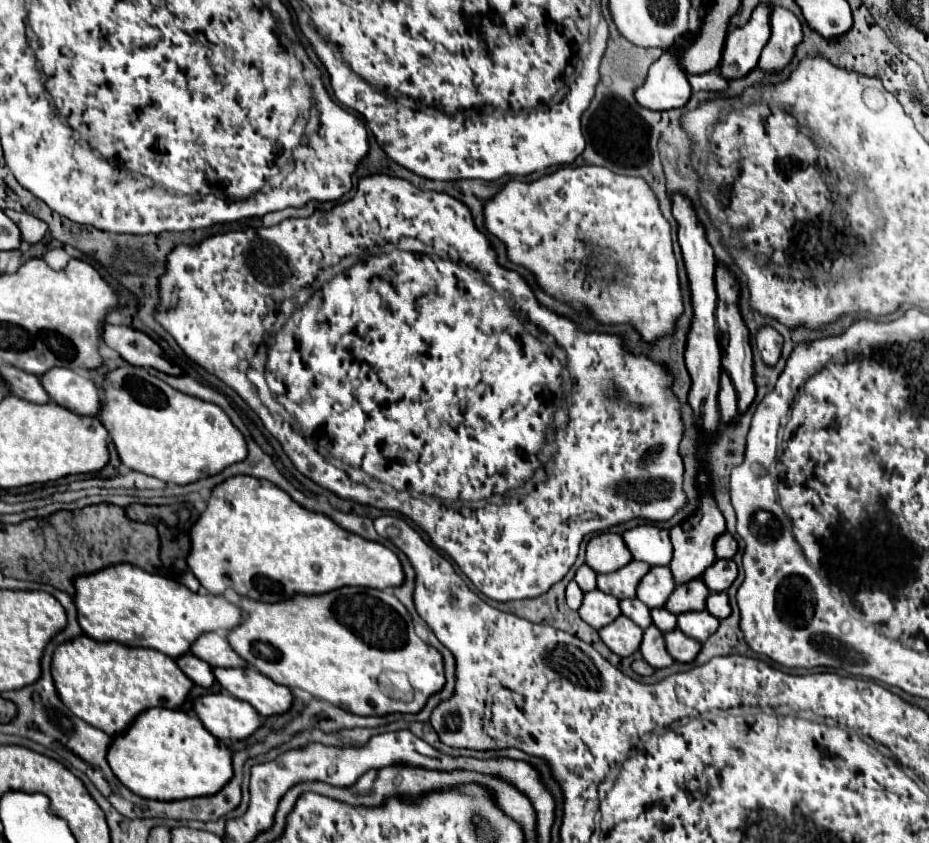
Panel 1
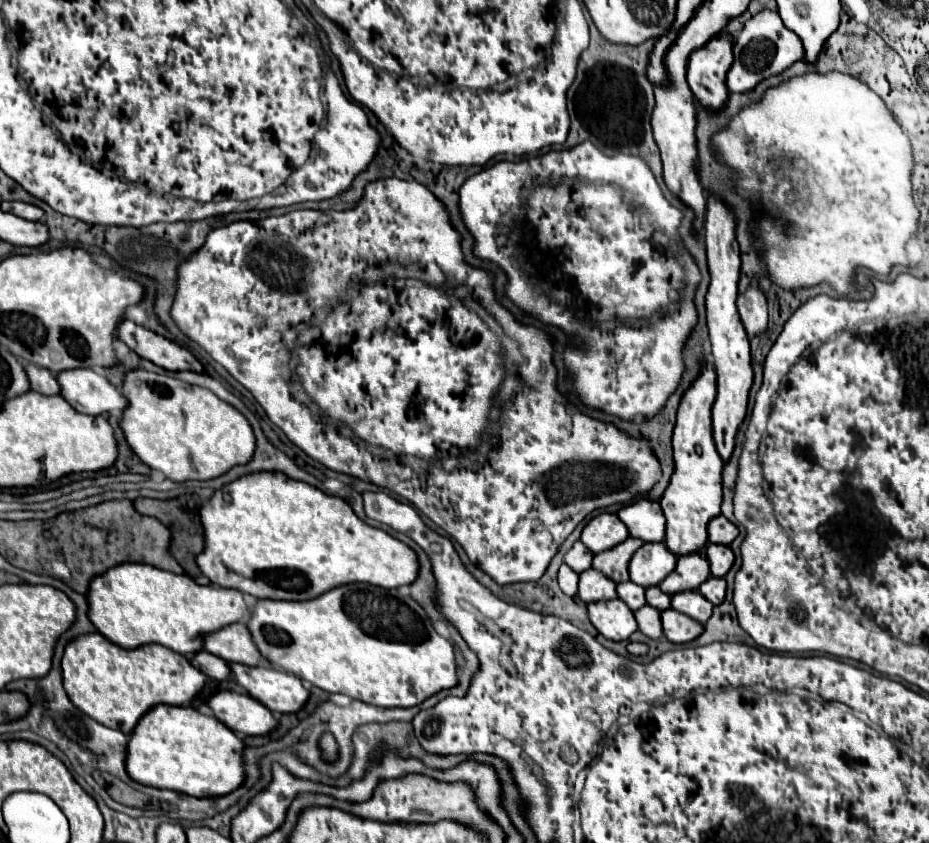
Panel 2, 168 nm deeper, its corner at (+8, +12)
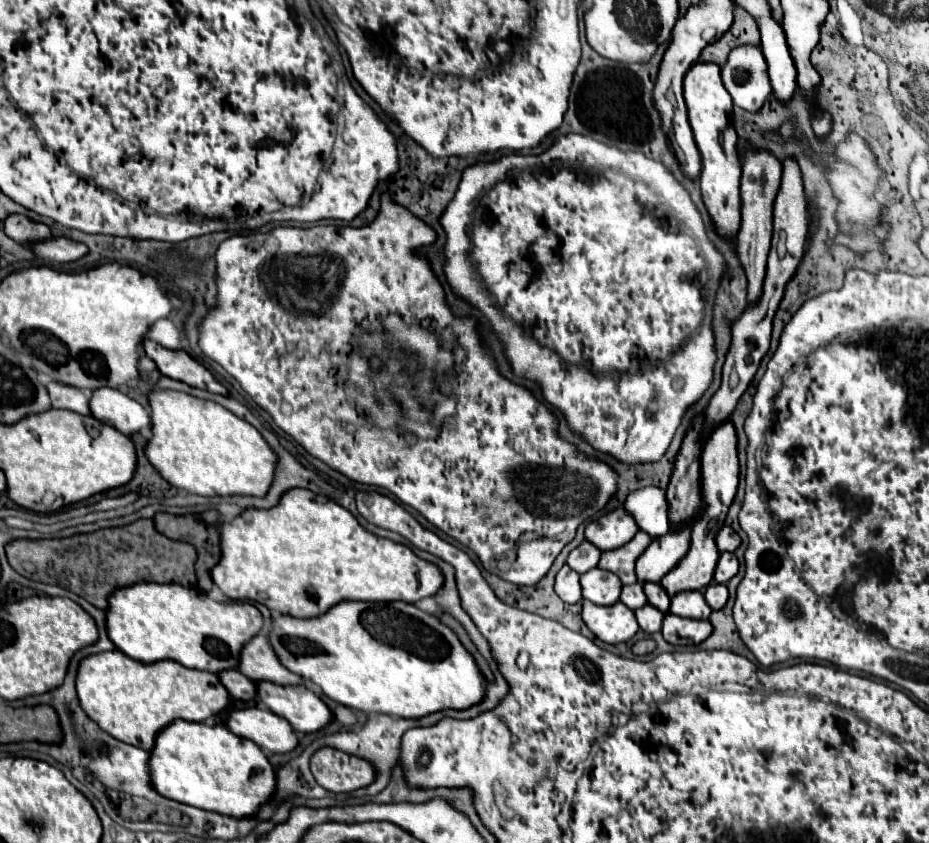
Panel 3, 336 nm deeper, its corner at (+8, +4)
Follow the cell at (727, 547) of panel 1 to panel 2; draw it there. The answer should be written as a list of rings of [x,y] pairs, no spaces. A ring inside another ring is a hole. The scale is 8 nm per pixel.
[[[715,516],[709,522],[707,534],[709,534],[709,542],[713,542],[713,544],[725,544],[727,546],[727,544],[731,544],[737,538],[739,530],[725,516]]]

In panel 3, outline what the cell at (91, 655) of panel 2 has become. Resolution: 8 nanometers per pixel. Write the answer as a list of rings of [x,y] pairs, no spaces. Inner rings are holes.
[[[121,650],[83,658],[77,672],[77,694],[87,716],[107,734],[147,752],[153,750],[157,734],[171,722],[203,722],[233,702],[217,674],[189,670],[173,660],[143,664]]]

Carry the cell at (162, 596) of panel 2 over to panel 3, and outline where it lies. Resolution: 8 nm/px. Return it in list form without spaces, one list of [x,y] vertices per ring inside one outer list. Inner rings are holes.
[[[141,582],[129,588],[121,588],[113,592],[107,608],[107,634],[111,642],[137,662],[159,662],[159,660],[175,660],[187,668],[207,670],[219,674],[223,670],[235,670],[239,666],[239,656],[243,646],[263,628],[263,614],[255,604],[249,602],[229,602],[219,604],[211,600],[205,592],[185,588],[181,584],[153,584]]]

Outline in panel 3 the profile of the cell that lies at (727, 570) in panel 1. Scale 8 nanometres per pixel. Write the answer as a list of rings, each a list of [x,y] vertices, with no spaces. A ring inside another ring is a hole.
[[[729,552],[721,554],[721,558],[719,558],[719,562],[717,562],[717,568],[715,568],[713,580],[719,582],[719,584],[729,582],[729,580],[737,574],[737,566],[739,566],[739,564],[737,564],[735,554],[729,554]]]

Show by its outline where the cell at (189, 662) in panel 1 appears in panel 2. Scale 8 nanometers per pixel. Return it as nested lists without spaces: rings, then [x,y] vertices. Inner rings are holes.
[[[197,652],[197,656],[191,656],[189,660],[197,670],[201,670],[205,676],[213,678],[213,680],[223,680],[227,678],[231,672],[229,672],[229,664],[209,652]]]

